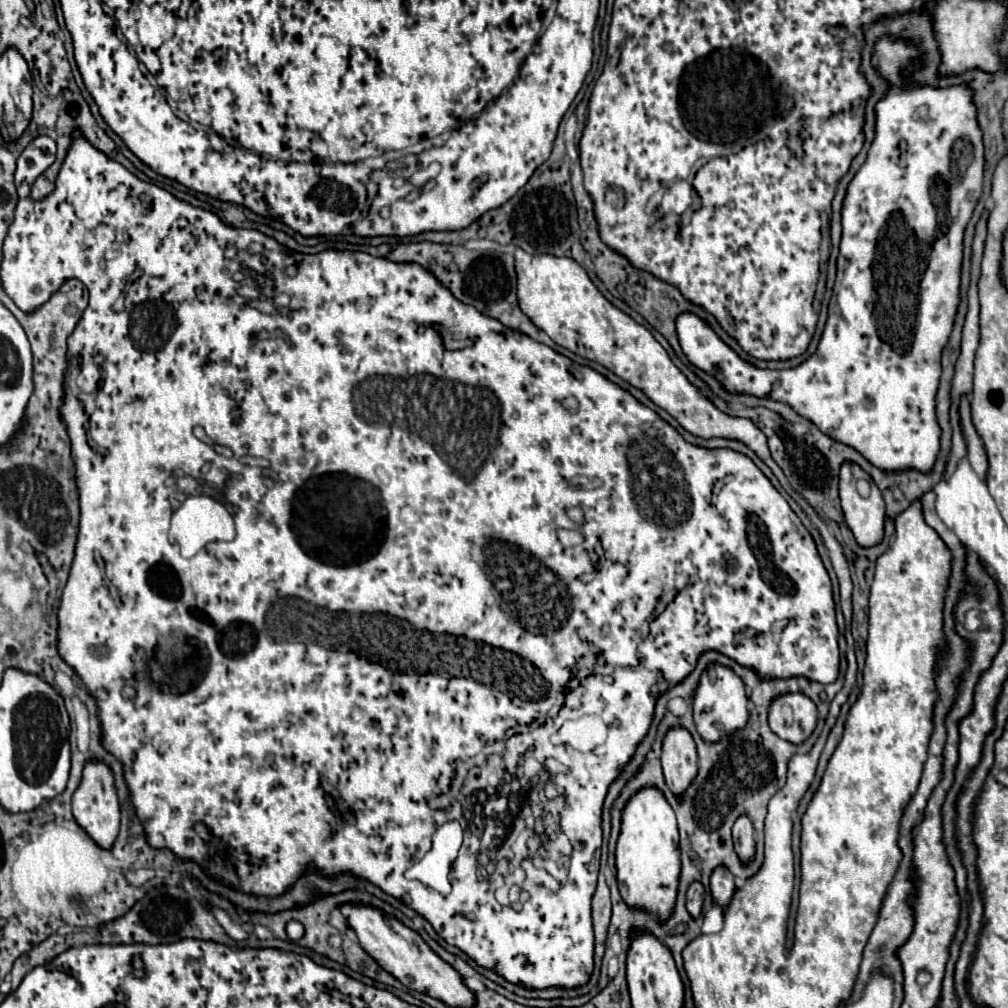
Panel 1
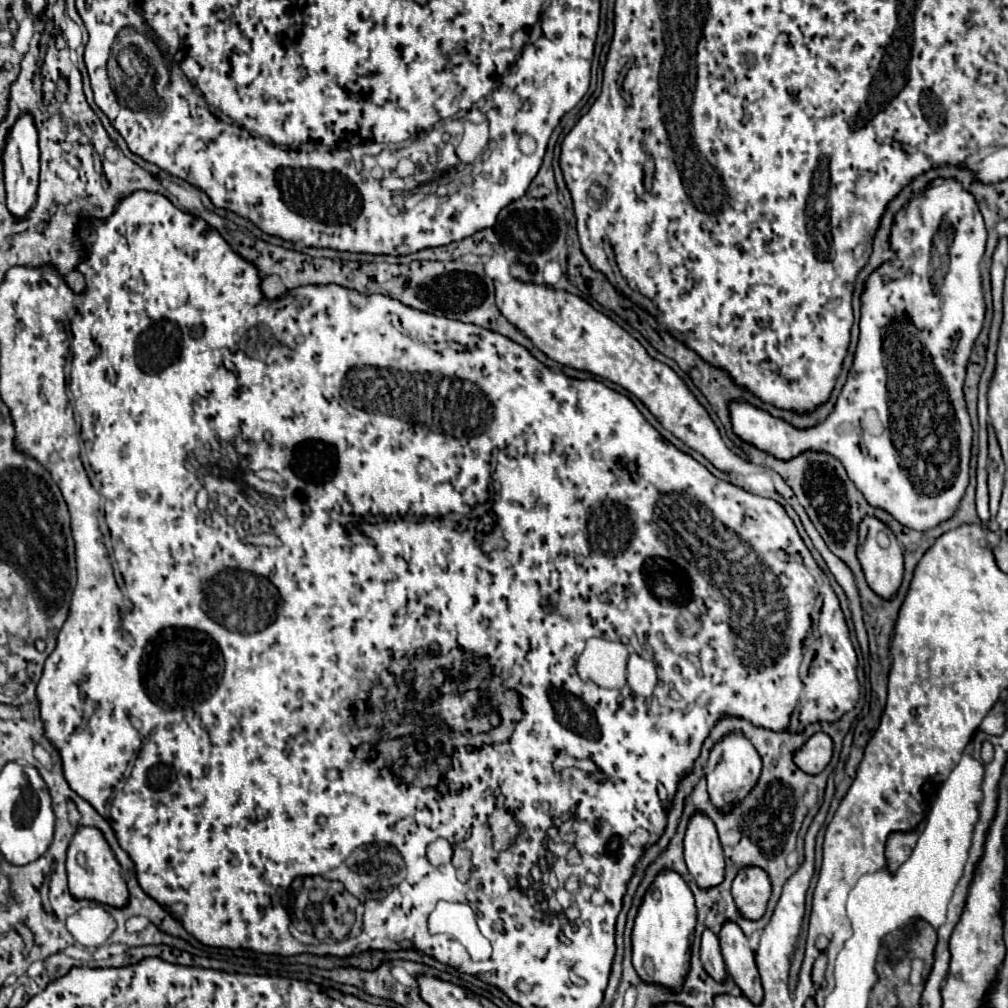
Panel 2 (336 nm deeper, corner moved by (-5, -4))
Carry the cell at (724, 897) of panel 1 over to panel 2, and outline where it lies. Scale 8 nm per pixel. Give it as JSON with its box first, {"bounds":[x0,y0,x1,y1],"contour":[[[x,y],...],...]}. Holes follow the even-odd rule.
{"bounds":[718,921,762,1005],"contour":[[[724,921],[718,933],[718,939],[720,939],[720,949],[722,949],[722,957],[728,973],[738,983],[742,993],[752,1003],[758,1005],[762,1001],[762,985],[760,985],[756,961],[754,961],[754,951],[746,935],[734,921]]]}

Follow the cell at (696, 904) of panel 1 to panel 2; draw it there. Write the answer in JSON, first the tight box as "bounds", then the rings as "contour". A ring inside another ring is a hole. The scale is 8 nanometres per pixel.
{"bounds":[700,929,726,981],"contour":[[[704,929],[702,933],[702,945],[700,945],[700,959],[704,963],[704,969],[716,979],[722,981],[726,975],[726,967],[724,967],[724,959],[720,953],[720,943],[716,933],[712,933],[710,929]]]}

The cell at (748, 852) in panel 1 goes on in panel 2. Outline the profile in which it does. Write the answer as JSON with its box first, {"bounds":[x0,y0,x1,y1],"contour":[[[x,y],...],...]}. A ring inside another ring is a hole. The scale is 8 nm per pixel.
{"bounds":[732,869,770,919],"contour":[[[740,869],[732,883],[732,895],[738,911],[746,919],[760,919],[770,899],[770,879],[764,869]]]}

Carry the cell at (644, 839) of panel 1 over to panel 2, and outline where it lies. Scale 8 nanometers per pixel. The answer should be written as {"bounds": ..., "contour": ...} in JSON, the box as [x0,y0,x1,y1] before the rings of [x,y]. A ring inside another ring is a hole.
{"bounds":[632,869,696,989],"contour":[[[672,869],[656,875],[650,891],[644,895],[632,929],[632,963],[636,973],[648,983],[660,983],[680,989],[690,965],[690,945],[696,925],[694,895],[686,881]]]}

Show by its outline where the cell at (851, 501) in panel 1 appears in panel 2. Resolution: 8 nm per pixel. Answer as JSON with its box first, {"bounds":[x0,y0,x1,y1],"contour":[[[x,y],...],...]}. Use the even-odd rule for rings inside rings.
{"bounds":[858,515,904,599],"contour":[[[866,515],[858,525],[858,559],[870,589],[884,599],[894,597],[904,575],[902,549],[894,533],[874,515]],[[878,531],[884,531],[890,537],[888,549],[878,545]]]}

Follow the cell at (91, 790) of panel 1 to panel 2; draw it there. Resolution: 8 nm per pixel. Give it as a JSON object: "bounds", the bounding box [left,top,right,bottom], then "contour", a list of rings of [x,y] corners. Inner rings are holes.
{"bounds":[66,827,128,907],"contour":[[[78,827],[76,835],[72,837],[68,845],[66,871],[68,871],[70,893],[76,899],[92,899],[92,901],[98,901],[110,907],[124,907],[128,903],[128,889],[122,879],[120,865],[100,829]]]}

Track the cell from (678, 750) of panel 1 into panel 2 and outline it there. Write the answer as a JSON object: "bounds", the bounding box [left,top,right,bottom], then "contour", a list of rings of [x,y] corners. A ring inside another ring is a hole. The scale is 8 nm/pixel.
{"bounds":[684,813,724,889],"contour":[[[692,813],[684,833],[684,857],[690,875],[702,889],[724,879],[724,855],[714,823],[704,813]]]}

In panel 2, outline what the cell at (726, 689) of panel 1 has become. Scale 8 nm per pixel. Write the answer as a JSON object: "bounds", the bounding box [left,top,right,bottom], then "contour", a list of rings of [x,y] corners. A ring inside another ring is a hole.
{"bounds":[706,733,762,809],"contour":[[[728,733],[726,737],[722,737],[710,749],[708,763],[706,763],[708,793],[712,803],[720,809],[730,809],[732,803],[744,799],[750,793],[750,789],[760,777],[760,769],[762,769],[762,761],[758,757],[758,751],[754,749],[754,745],[750,745],[750,741],[746,741],[742,733]]]}

